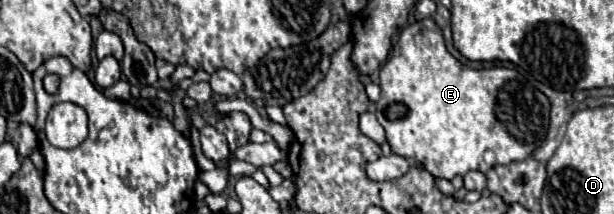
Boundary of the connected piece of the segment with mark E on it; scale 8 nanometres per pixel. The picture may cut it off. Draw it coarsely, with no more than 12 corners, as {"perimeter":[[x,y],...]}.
{"perimeter":[[433,19],[381,67],[391,151],[453,179],[527,159],[549,99]]}

